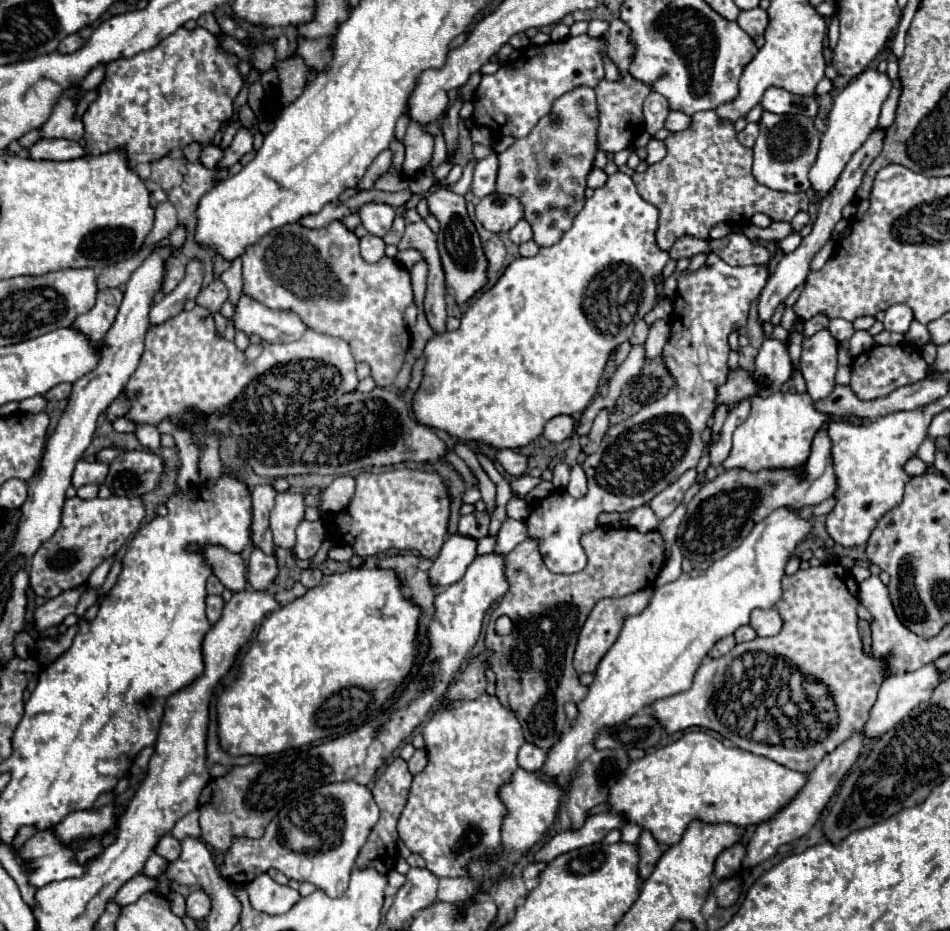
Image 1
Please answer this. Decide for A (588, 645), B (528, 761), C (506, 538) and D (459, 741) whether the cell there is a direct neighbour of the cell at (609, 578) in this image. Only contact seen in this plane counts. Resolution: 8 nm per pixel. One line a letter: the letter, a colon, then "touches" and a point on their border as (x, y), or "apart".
A: touches (589, 614)
B: touches (536, 745)
C: touches (516, 546)
D: touches (515, 715)

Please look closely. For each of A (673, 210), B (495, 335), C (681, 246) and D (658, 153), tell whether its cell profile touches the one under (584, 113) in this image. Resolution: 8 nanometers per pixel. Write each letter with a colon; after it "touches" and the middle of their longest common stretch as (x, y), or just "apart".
A: apart
B: touches (568, 228)
C: apart
D: apart

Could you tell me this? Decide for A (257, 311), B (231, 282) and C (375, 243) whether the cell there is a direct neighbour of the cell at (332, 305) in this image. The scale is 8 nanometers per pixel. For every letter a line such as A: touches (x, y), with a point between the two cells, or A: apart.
A: touches (277, 309)
B: touches (242, 275)
C: touches (363, 258)

